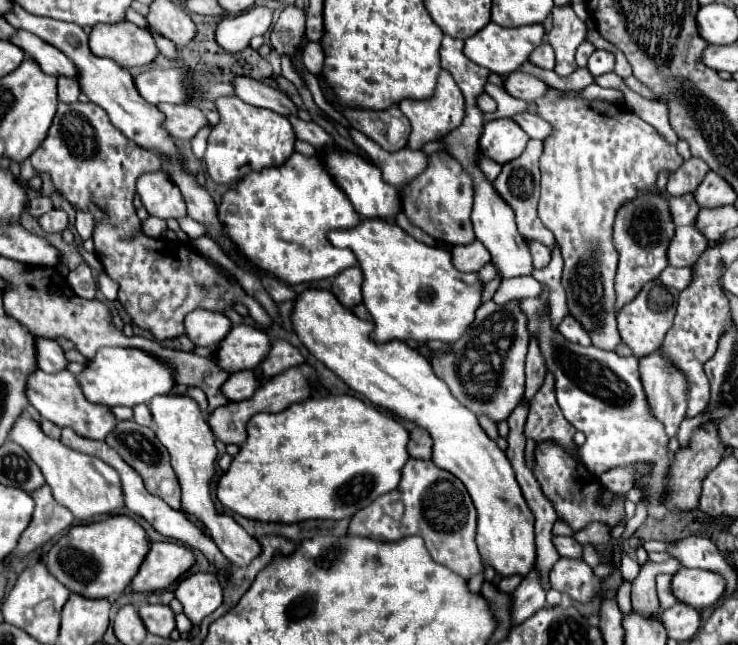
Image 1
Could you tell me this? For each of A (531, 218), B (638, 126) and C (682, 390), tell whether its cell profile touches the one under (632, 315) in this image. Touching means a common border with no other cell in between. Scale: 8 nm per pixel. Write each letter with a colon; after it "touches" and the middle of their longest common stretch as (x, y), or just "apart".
A: apart
B: touches (618, 328)
C: touches (650, 352)

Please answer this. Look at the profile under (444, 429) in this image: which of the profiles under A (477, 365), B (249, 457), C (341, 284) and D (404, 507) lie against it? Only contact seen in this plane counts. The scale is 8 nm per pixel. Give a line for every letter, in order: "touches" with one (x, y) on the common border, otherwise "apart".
A: touches (450, 391)
B: touches (385, 409)
C: touches (340, 301)
D: touches (472, 503)

